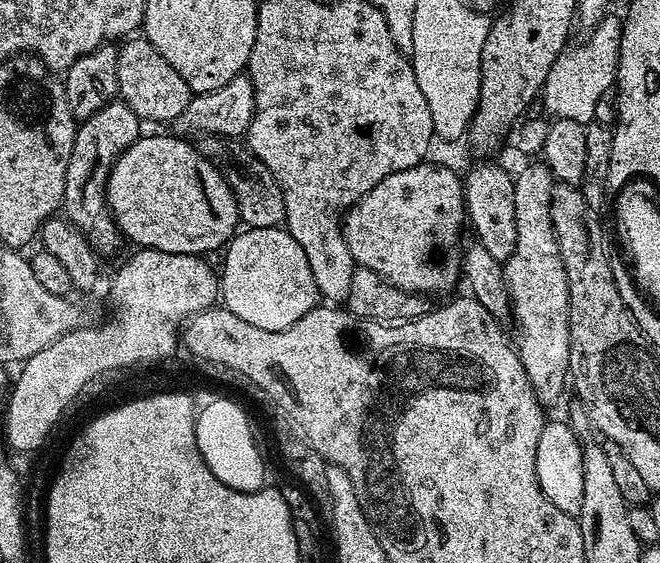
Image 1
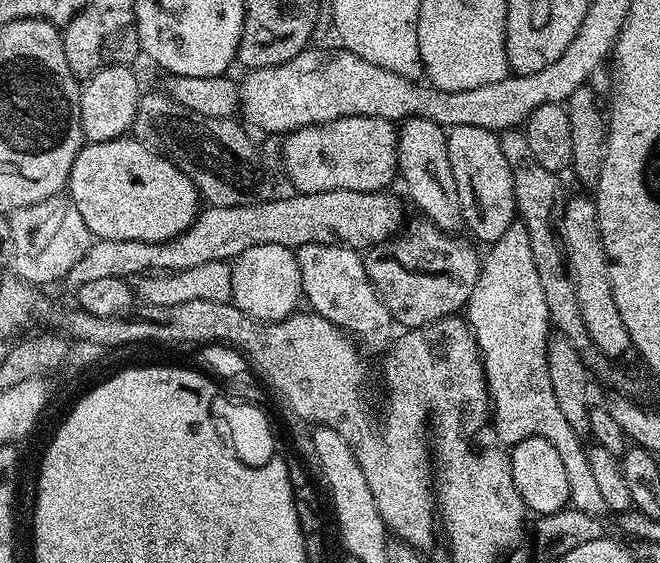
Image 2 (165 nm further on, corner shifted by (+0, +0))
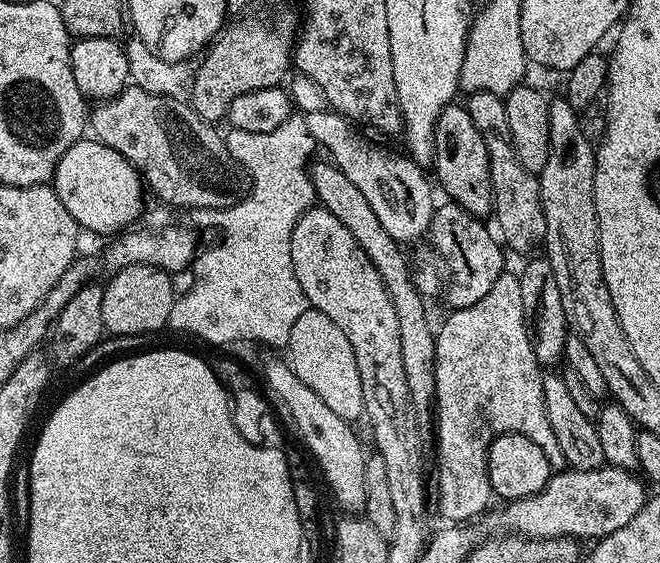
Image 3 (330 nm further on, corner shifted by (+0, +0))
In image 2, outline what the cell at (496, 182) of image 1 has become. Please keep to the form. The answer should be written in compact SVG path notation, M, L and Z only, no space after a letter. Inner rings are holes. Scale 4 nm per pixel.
M454 126L447 129L450 166L458 186L458 202L462 202L464 227L473 232L484 246L493 244L517 219L514 198L514 178L497 133L482 130L482 126Z

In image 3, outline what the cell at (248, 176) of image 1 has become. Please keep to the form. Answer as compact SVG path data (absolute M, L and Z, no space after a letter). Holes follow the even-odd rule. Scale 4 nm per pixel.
M129 86L122 89L117 96L110 100L97 103L96 108L90 112L90 132L95 139L101 140L106 146L110 146L110 150L118 150L118 154L122 154L122 158L126 158L133 164L140 174L140 179L146 185L147 191L152 192L164 204L173 204L176 208L196 208L195 210L219 210L228 208L232 204L238 203L242 198L242 187L240 188L240 176L242 180L242 172L236 161L233 160L230 150L227 148L227 142L222 132L216 128L215 123L203 120L191 106L191 103L178 100L175 95L160 95L158 93L148 93L142 88Z

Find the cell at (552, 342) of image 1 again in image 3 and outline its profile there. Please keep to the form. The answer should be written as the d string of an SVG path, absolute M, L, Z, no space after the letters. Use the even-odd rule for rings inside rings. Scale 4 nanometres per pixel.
M505 274L498 278L498 282L494 282L490 292L486 294L486 298L482 298L482 302L474 302L474 306L466 306L458 308L447 313L449 316L445 318L444 325L439 325L438 331L435 333L436 338L436 399L434 401L434 429L436 428L436 498L434 494L434 508L445 516L448 522L472 522L489 511L488 496L492 492L490 486L490 478L488 477L488 451L490 446L495 442L496 437L513 432L514 434L522 434L526 438L530 438L530 442L538 442L538 446L542 446L542 454L546 454L546 458L550 462L553 470L564 470L568 468L566 458L562 454L562 445L558 442L558 438L554 438L554 429L550 426L550 418L546 418L546 402L542 398L542 378L545 373L542 366L536 361L534 350L530 346L530 338L526 330L526 322L522 314L522 286L520 285L519 275Z

